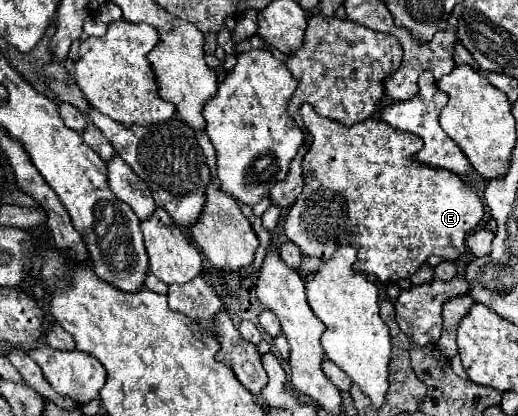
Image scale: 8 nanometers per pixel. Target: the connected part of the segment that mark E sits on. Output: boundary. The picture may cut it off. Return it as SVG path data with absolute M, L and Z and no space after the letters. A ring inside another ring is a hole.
M302 105L300 109L302 113L302 119L310 131L310 135L314 137L314 143L310 147L310 151L306 153L304 157L304 175L306 175L306 185L304 185L304 191L298 195L296 203L290 207L288 215L286 215L286 221L284 221L284 233L288 237L288 241L292 241L294 245L298 245L302 249L304 255L310 255L310 257L318 257L318 259L330 259L332 253L336 251L336 247L340 245L354 245L358 249L358 259L356 259L356 265L354 269L360 271L360 273L368 273L368 275L376 275L378 281L382 283L396 283L400 279L410 279L418 269L420 265L430 257L430 255L438 255L446 261L456 261L460 255L466 253L466 235L472 233L476 229L476 225L480 223L482 215L484 215L484 205L480 203L476 191L466 183L462 181L456 173L452 171L444 171L444 169L436 169L436 167L428 167L428 165L422 165L418 161L414 161L414 155L420 151L422 147L422 141L420 137L416 137L414 133L404 133L404 131L396 131L392 129L388 123L384 121L378 121L378 119L366 119L362 123L356 123L352 127L346 127L338 121L328 121L326 117L320 117L310 105ZM390 133L404 133L404 137L400 139L390 139Z

